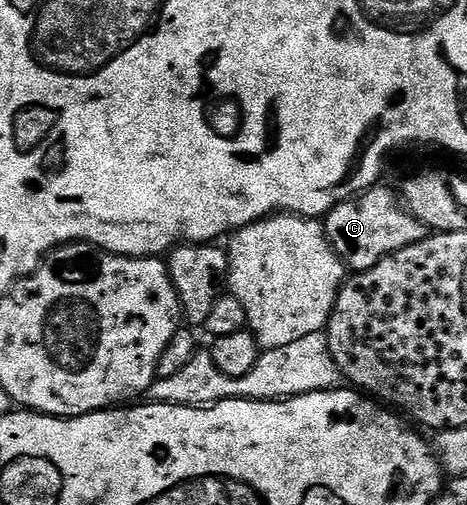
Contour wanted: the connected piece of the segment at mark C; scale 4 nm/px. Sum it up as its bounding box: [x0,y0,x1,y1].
[322,188,430,273]

